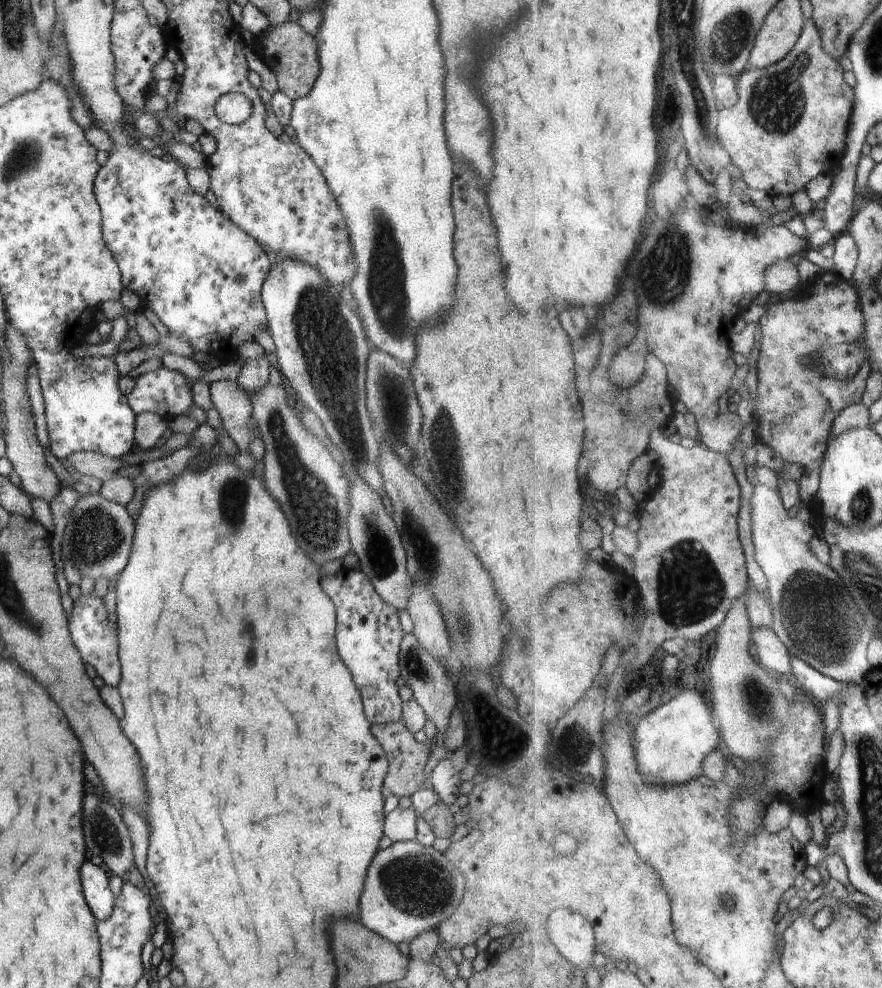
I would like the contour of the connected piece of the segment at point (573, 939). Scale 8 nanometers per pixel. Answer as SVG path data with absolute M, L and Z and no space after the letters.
M558 907L548 920L552 941L574 966L588 970L594 964L598 952L597 934L588 918L576 914L574 910Z

